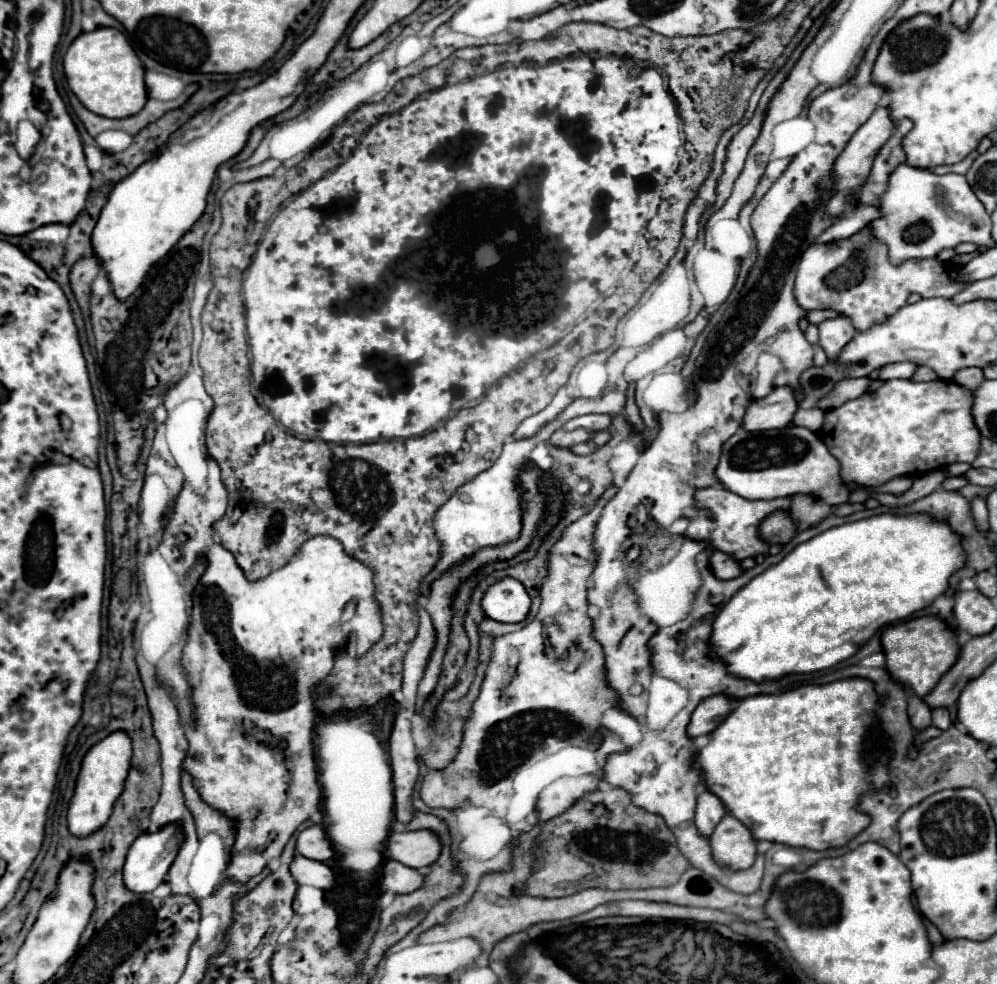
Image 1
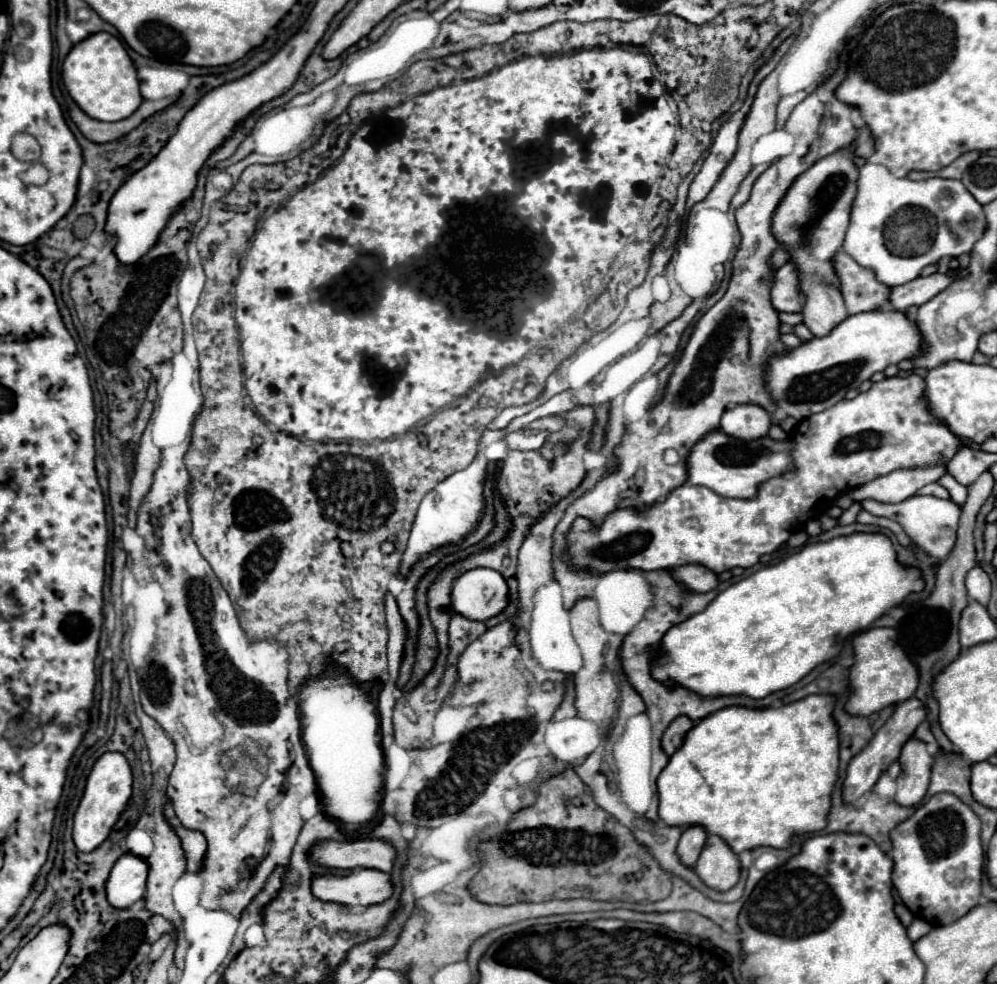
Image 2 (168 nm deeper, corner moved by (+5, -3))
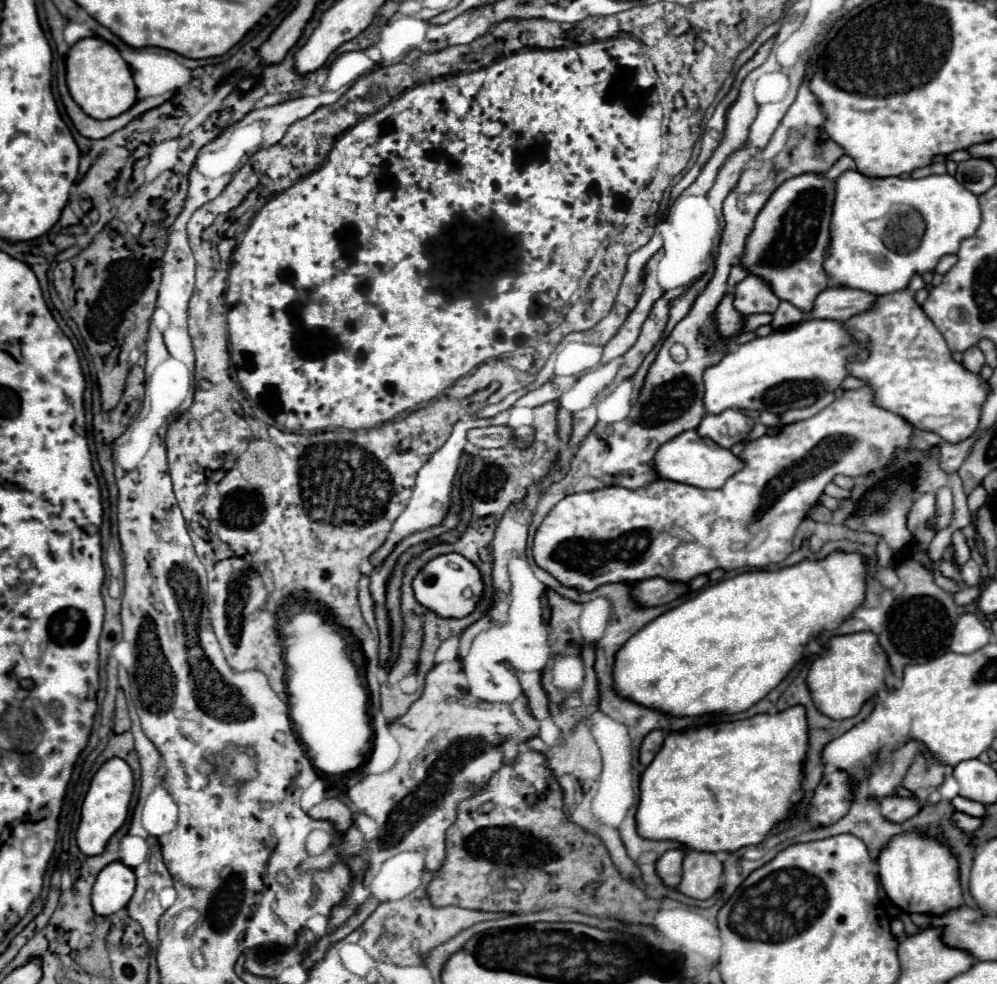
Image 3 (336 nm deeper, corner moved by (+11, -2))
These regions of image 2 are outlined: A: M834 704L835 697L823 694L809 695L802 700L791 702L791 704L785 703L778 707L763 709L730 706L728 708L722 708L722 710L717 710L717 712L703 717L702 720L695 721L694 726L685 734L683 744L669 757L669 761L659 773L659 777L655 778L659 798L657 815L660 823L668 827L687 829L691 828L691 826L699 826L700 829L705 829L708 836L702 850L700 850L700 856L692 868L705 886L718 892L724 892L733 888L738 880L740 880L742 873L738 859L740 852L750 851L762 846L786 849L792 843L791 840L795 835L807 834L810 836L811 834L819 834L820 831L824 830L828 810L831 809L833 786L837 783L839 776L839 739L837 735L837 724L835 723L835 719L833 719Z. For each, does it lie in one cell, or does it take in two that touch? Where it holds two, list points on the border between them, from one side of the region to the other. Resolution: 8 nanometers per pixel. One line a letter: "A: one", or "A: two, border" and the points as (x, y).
A: two, border (708, 835), (714, 834), (720, 837), (738, 854)

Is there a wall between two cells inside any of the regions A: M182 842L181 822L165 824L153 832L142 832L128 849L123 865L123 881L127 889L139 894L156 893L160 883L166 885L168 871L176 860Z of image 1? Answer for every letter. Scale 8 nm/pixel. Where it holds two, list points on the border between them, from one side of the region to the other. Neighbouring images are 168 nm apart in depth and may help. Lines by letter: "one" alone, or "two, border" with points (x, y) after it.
A: one

